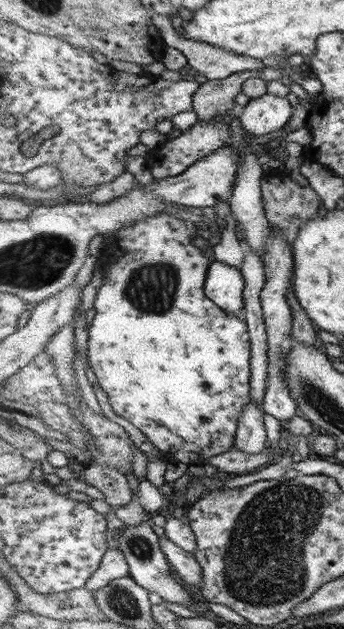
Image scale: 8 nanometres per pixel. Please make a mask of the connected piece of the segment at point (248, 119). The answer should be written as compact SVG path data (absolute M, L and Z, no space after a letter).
M266 94L250 99L239 120L244 130L256 136L270 134L283 128L293 115L293 106L287 97Z

